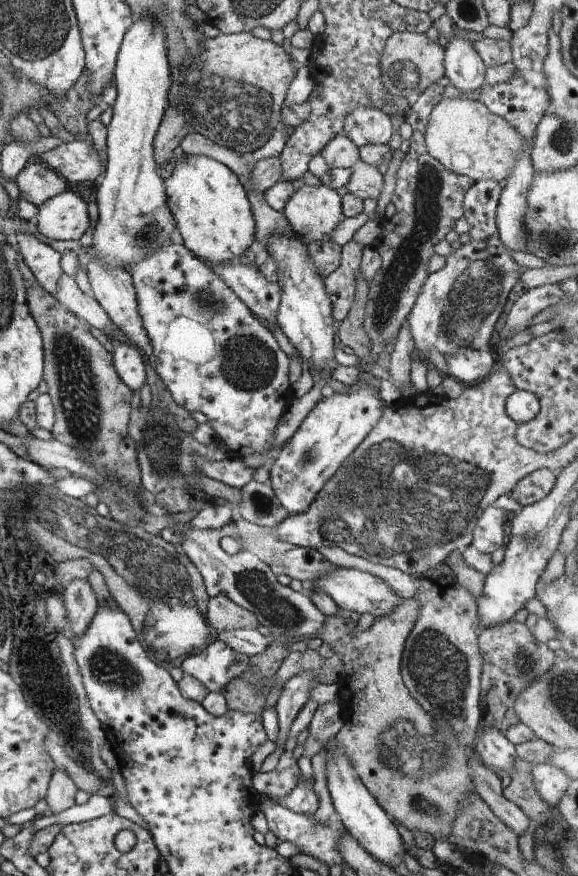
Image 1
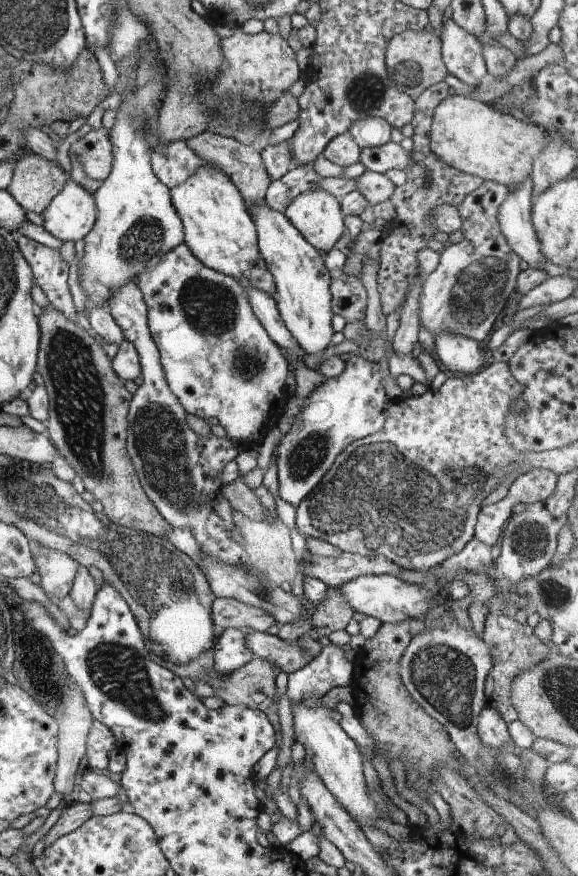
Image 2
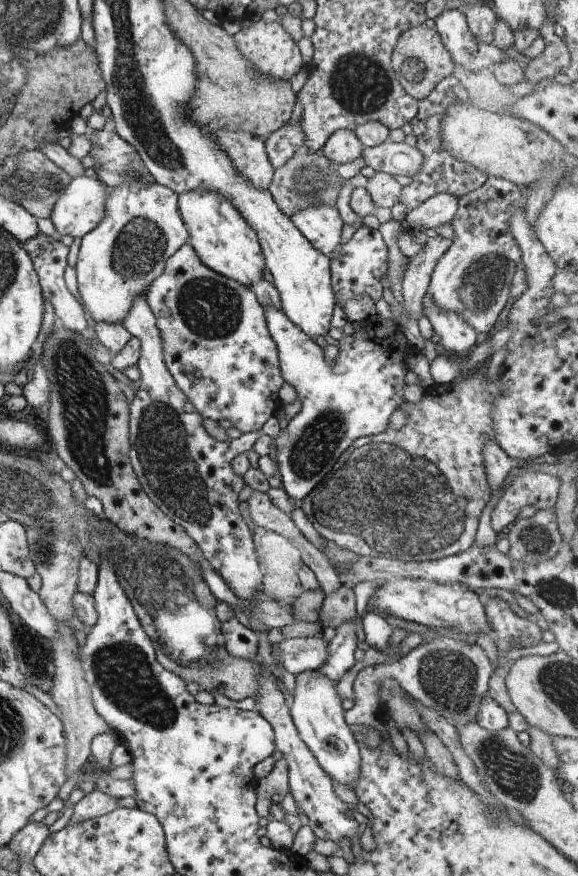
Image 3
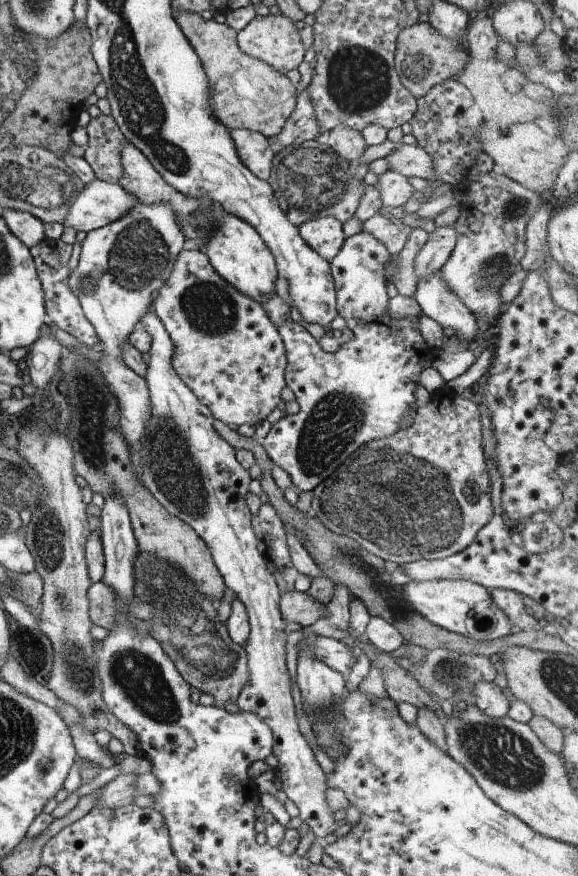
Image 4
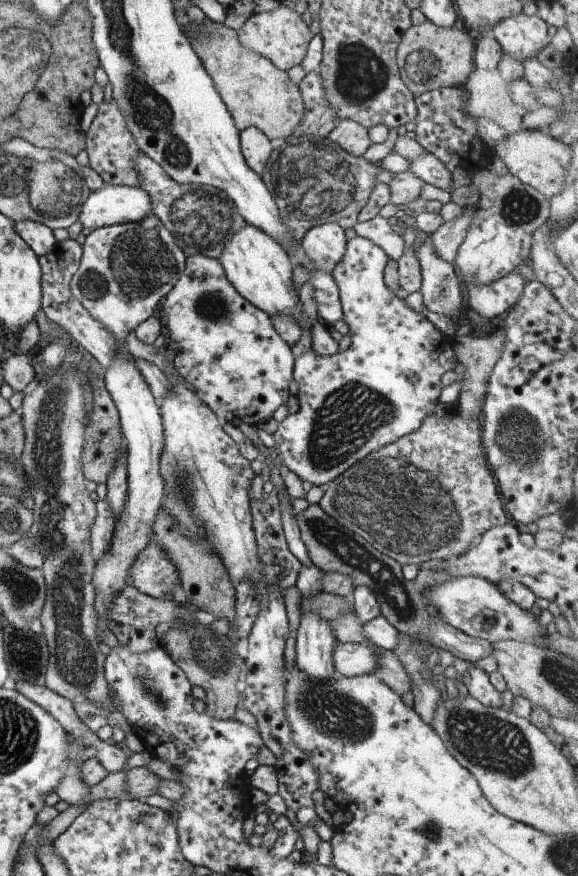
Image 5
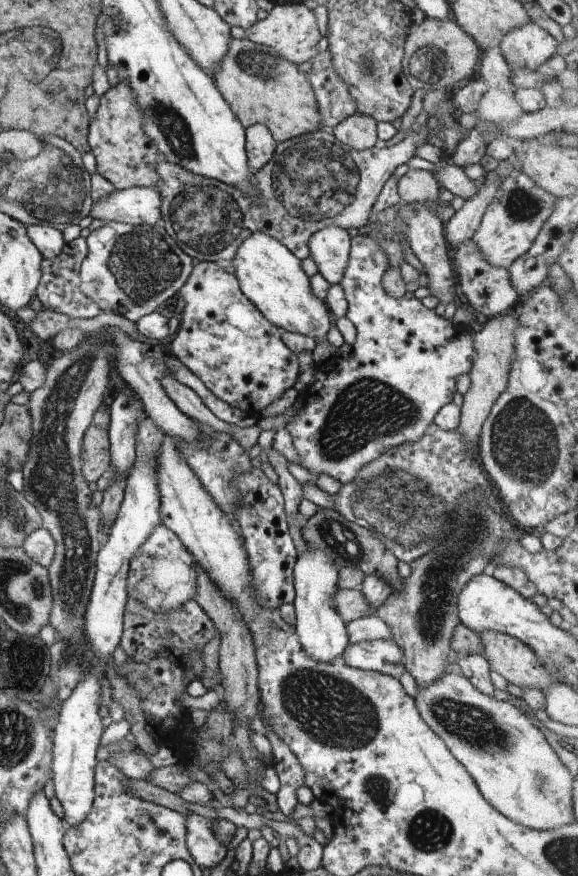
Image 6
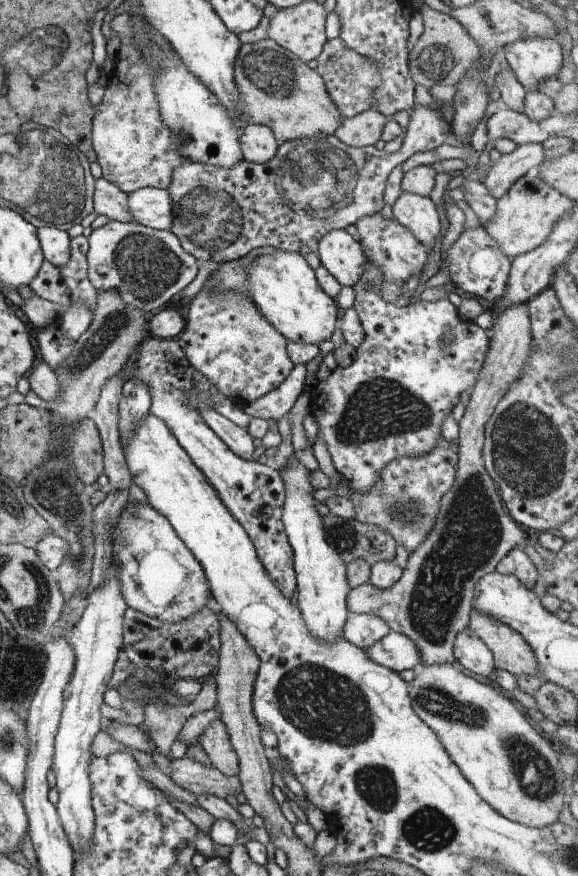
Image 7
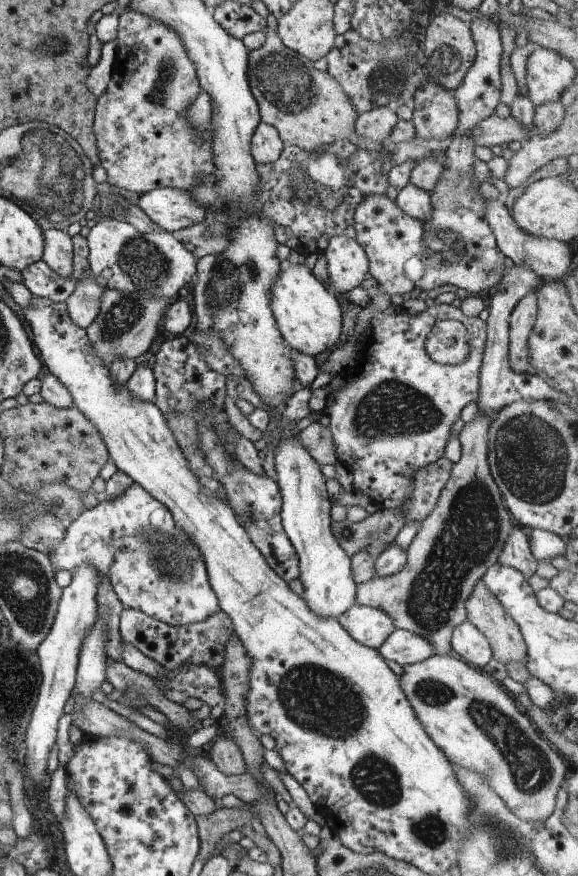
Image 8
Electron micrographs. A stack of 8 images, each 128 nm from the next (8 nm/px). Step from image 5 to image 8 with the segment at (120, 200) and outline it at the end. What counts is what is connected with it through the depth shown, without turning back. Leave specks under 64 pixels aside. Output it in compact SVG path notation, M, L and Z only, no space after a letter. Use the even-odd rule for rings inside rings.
M158 187L144 193L138 206L150 220L169 233L178 233L187 226L204 222L206 210L190 191Z

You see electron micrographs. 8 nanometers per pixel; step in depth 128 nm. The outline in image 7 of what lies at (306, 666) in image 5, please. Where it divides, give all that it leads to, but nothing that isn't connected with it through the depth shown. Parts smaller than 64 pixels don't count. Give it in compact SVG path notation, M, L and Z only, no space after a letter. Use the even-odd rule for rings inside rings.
M292 456L288 458L284 468L279 468L279 473L285 488L282 520L288 542L294 551L298 606L310 634L320 640L332 642L344 635L345 622L349 615L347 598L352 588L348 584L347 563L325 534L322 516L316 509L316 499L312 497L316 488L310 483L310 470Z

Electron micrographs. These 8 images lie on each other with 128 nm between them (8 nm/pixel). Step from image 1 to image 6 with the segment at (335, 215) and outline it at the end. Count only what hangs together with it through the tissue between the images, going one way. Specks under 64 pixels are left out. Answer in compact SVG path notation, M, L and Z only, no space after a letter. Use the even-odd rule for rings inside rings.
M328 225L309 238L310 257L331 285L339 285L350 260L351 237L347 229Z

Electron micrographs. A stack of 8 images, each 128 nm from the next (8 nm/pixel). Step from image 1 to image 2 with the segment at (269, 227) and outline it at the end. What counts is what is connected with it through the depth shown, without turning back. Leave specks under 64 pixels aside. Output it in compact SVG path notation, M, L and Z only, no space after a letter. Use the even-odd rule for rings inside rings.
M204 131L202 134L188 139L188 146L204 160L205 163L218 166L222 171L228 173L232 182L238 187L243 196L245 205L254 206L265 200L265 196L272 182L266 166L262 160L261 154L252 146L252 144L242 144L234 138L222 136L222 133L212 133Z

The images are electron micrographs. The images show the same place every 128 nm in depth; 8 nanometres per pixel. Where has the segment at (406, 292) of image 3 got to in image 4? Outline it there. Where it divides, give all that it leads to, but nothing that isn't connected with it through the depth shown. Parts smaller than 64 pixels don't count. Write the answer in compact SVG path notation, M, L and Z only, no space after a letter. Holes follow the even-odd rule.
M452 225L438 227L428 235L426 244L422 246L422 250L418 252L414 260L414 270L416 270L418 281L434 274L436 270L441 270L450 258L457 240L456 226Z

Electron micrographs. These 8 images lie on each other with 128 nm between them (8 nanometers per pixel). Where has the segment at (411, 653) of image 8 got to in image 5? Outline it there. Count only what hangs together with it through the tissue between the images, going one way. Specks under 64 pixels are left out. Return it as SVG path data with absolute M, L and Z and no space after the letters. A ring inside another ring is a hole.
M338 642L332 654L334 667L338 675L346 677L358 677L375 672L377 668L377 655L371 648L372 644L364 645L359 643Z

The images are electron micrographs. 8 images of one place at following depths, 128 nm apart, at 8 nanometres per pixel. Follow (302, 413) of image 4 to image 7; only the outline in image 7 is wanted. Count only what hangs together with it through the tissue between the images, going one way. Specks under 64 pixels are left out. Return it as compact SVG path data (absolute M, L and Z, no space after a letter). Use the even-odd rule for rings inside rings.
M370 261L364 264L360 280L354 284L354 308L365 335L357 348L356 360L347 367L337 367L326 380L319 380L309 392L311 411L326 440L334 468L353 491L366 492L376 486L382 468L395 458L428 454L441 437L444 418L460 402L463 391L474 390L478 373L488 352L490 335L476 322L460 320L457 308L448 299L435 302L421 300L398 308L378 294L382 270ZM452 334L454 342L446 348L444 338Z

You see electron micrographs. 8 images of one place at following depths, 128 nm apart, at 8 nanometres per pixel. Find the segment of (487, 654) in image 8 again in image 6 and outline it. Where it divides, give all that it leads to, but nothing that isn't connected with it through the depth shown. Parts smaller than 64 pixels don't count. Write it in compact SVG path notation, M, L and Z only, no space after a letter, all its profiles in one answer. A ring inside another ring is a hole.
M471 653L458 655L457 664L460 665L462 675L485 696L494 697L495 688L492 685L489 663L484 655Z

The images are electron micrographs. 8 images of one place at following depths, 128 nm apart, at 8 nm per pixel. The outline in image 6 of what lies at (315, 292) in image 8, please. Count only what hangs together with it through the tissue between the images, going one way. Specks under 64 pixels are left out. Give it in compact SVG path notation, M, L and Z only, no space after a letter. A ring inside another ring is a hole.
M254 232L238 246L233 262L240 290L258 307L268 322L283 331L302 334L322 342L326 340L326 334L335 319L326 302L313 294L311 277L302 270L302 260L294 256L282 241L262 232Z

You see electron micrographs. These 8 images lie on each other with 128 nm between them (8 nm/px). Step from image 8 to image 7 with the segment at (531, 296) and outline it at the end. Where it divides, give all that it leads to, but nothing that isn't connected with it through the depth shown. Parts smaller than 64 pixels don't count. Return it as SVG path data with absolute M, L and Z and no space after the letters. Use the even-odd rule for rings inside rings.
M513 304L503 310L492 330L476 386L470 391L470 402L459 422L456 482L440 499L434 528L426 540L409 554L408 564L394 586L380 590L368 582L348 593L349 613L374 613L383 618L392 631L406 634L420 650L421 665L453 664L454 640L462 630L468 628L473 610L474 586L482 576L494 572L510 550L520 546L534 564L538 560L526 533L505 512L497 484L488 474L482 456L486 424L494 414L496 405L520 378L521 371L530 360L532 337L527 304Z

